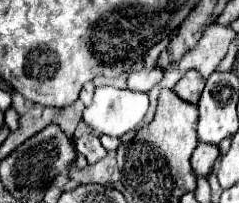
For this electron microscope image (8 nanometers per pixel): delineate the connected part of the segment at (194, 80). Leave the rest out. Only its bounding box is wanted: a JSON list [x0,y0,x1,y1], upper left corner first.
[173,70,205,104]

